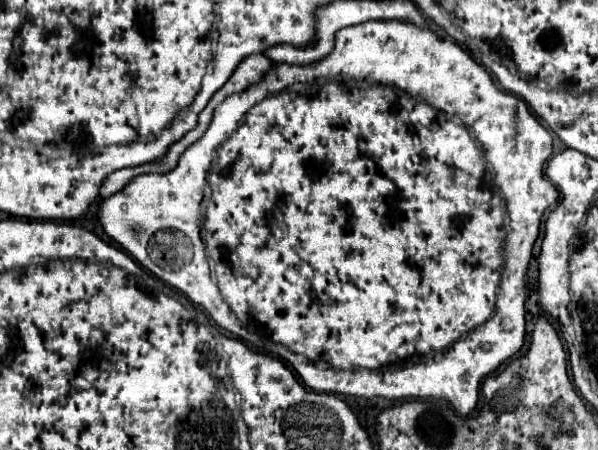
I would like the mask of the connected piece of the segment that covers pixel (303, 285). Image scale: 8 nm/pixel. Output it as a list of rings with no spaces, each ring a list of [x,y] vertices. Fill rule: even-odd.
[[[375,20],[339,30],[335,34],[333,50],[319,62],[307,66],[271,64],[269,72],[261,78],[261,82],[249,86],[239,94],[227,96],[215,108],[207,132],[181,154],[175,170],[167,174],[143,174],[133,178],[121,192],[103,198],[99,202],[97,216],[105,234],[111,240],[115,240],[129,256],[133,256],[143,268],[153,272],[159,280],[163,280],[171,288],[183,292],[193,304],[207,310],[217,326],[231,332],[239,340],[249,342],[251,346],[269,344],[269,352],[278,352],[277,356],[280,359],[295,368],[307,388],[325,394],[345,394],[359,398],[361,396],[387,398],[387,400],[437,398],[437,400],[447,400],[455,408],[455,412],[461,414],[461,418],[467,418],[477,408],[481,382],[487,376],[495,374],[501,364],[519,356],[525,344],[525,278],[529,270],[531,250],[539,236],[539,224],[545,210],[555,206],[559,200],[557,188],[543,174],[543,164],[547,162],[549,156],[551,156],[551,134],[533,116],[528,105],[513,94],[497,90],[489,72],[481,64],[477,64],[463,48],[459,48],[451,40],[439,38],[433,30],[413,26],[411,22]],[[469,130],[483,144],[485,150],[481,148],[481,144],[477,144],[477,140],[473,140],[473,136],[469,136]],[[209,188],[211,196],[205,204],[205,220],[203,220],[205,248],[203,248],[199,234],[199,214],[203,216],[203,200],[209,194]],[[205,252],[215,262],[217,284],[213,284],[209,258],[205,256]],[[229,308],[235,314],[247,314],[257,322],[261,322],[265,326],[267,336],[275,344],[261,340],[253,332],[245,332],[245,328],[239,324],[239,320],[233,316]]]

